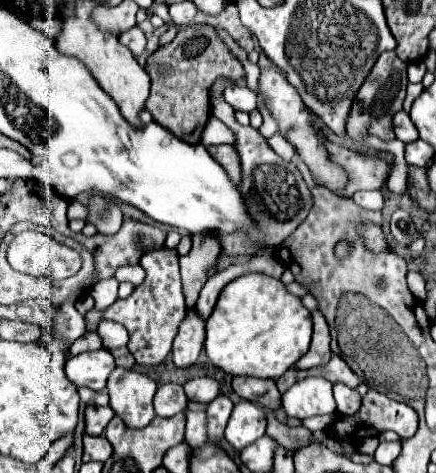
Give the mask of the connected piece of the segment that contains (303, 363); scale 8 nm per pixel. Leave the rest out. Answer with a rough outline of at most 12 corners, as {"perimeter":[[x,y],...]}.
{"perimeter":[[313,310],[313,340],[309,352],[295,364],[299,370],[331,360],[331,336],[325,316]]}

